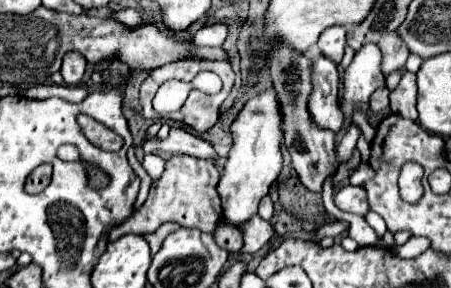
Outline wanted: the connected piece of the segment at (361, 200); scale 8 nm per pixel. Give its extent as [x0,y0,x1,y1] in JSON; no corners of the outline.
[335,186,369,216]

